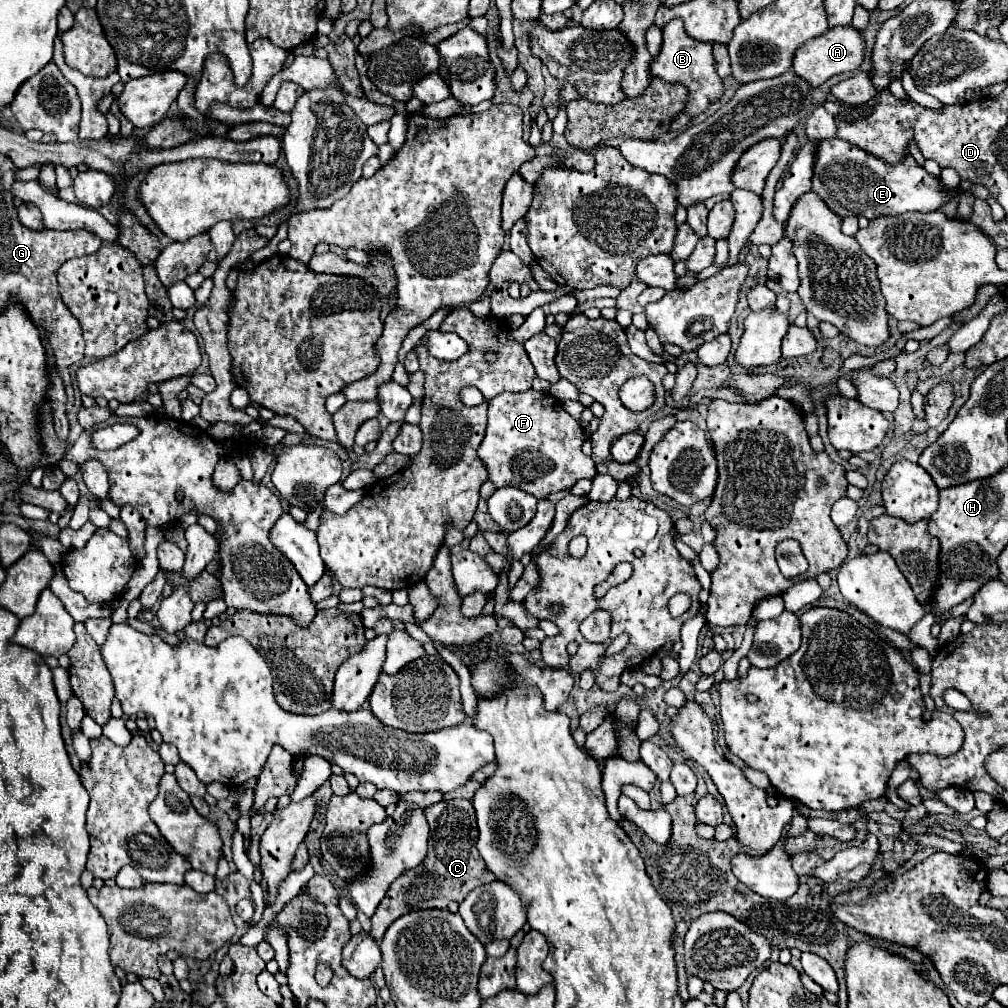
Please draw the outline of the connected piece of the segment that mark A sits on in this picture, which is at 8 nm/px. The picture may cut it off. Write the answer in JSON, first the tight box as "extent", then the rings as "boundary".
{"extent":[793,25,865,87],"boundary":[[[851,25],[845,27],[833,27],[825,35],[807,41],[801,45],[793,57],[793,71],[807,79],[813,87],[819,87],[825,83],[829,77],[839,75],[839,73],[849,73],[859,69],[859,65],[865,59],[865,39],[859,29],[851,29]]]}

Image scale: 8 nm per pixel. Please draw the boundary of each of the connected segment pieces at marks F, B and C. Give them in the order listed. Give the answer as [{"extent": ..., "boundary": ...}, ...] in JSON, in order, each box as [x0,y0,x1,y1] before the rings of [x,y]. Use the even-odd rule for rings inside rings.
[{"extent":[477,393,595,499],"boundary":[[[501,393],[489,401],[489,425],[483,443],[477,449],[487,467],[489,481],[495,487],[513,485],[537,499],[549,493],[571,489],[579,479],[591,479],[595,463],[581,451],[583,429],[549,393]]]},{"extent":[651,19,723,117],"boundary":[[[673,19],[663,27],[663,47],[661,53],[651,63],[651,75],[657,75],[669,83],[683,83],[689,89],[689,101],[685,105],[685,113],[689,113],[691,117],[703,113],[709,107],[709,103],[719,99],[723,93],[721,77],[713,67],[711,43],[703,43],[689,37],[685,33],[681,19]]]},{"extent":[371,799,495,943],"boundary":[[[449,799],[439,801],[425,809],[427,823],[431,827],[429,837],[429,853],[421,865],[415,869],[403,873],[393,885],[389,887],[387,895],[379,903],[375,915],[371,917],[371,935],[379,943],[385,929],[401,915],[417,909],[429,909],[429,907],[441,907],[445,909],[451,901],[463,901],[465,895],[485,883],[495,881],[495,875],[485,867],[479,851],[477,851],[477,821],[475,821],[475,809],[471,801],[465,799]],[[409,897],[409,905],[407,905]]]}]

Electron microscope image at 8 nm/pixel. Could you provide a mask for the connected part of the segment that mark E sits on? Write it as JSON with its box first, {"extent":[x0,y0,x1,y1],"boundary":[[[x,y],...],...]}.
{"extent":[813,137,953,219],"boundary":[[[839,137],[821,139],[817,143],[817,161],[813,163],[813,191],[833,209],[839,217],[863,215],[877,219],[885,215],[901,215],[909,211],[937,211],[953,195],[945,193],[939,179],[931,177],[923,167],[907,157],[899,165],[887,165],[877,157],[853,147]]]}

